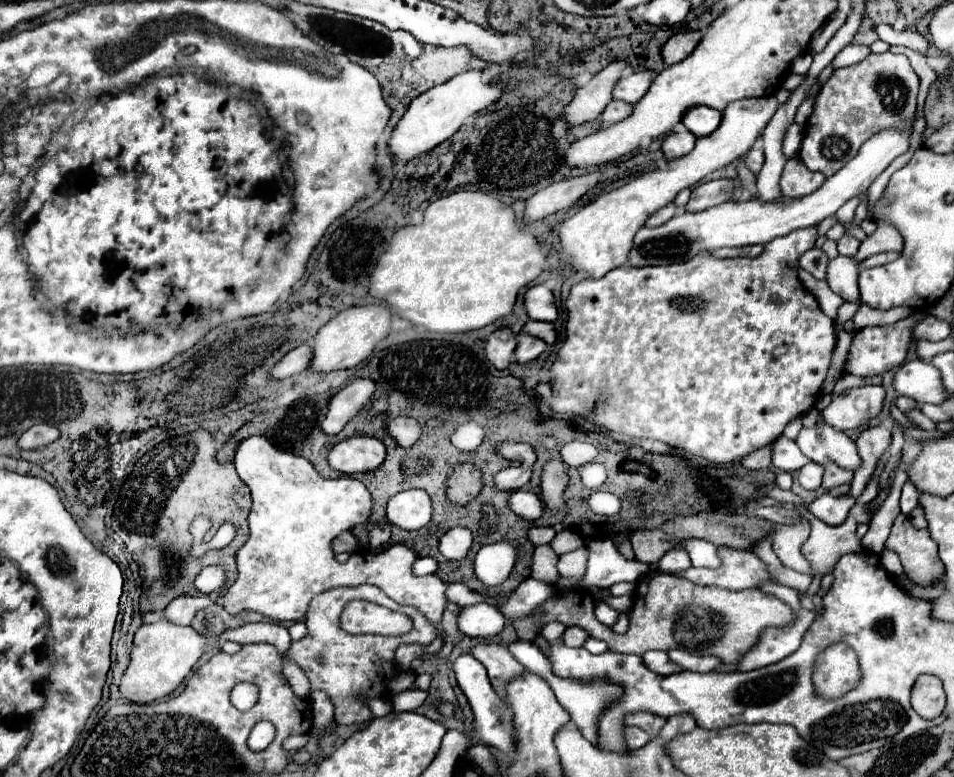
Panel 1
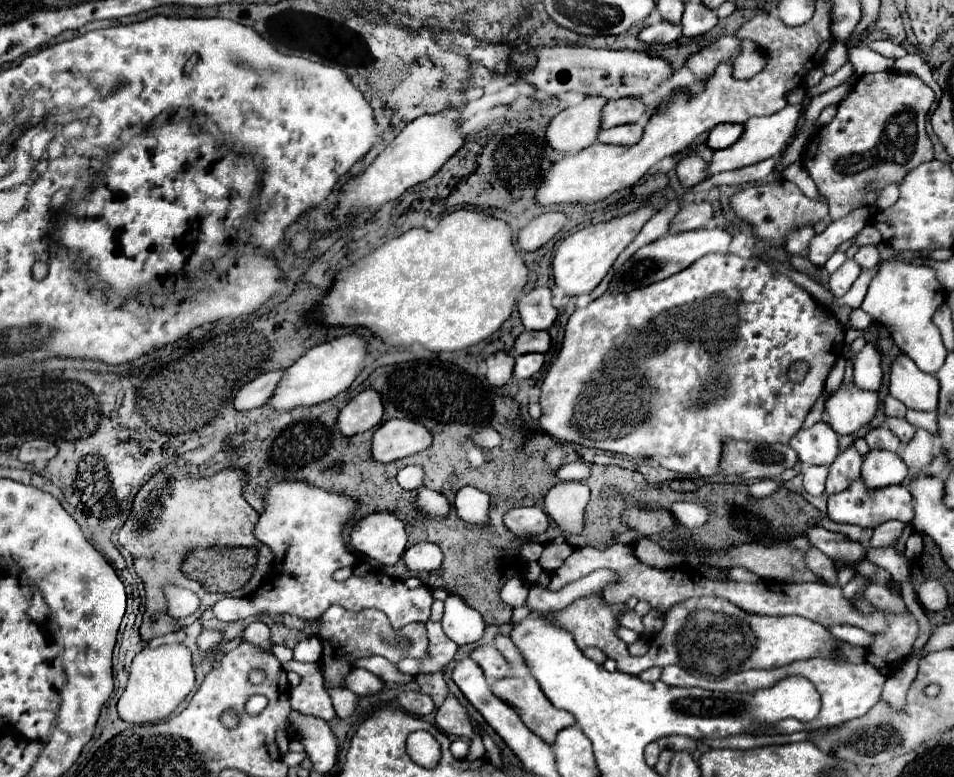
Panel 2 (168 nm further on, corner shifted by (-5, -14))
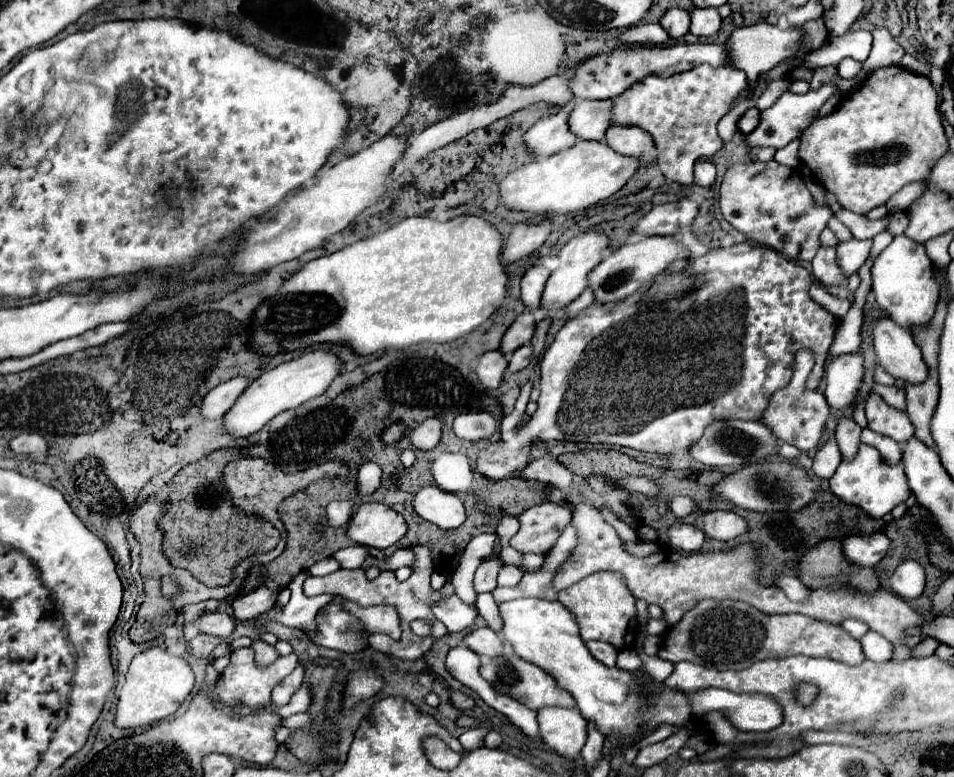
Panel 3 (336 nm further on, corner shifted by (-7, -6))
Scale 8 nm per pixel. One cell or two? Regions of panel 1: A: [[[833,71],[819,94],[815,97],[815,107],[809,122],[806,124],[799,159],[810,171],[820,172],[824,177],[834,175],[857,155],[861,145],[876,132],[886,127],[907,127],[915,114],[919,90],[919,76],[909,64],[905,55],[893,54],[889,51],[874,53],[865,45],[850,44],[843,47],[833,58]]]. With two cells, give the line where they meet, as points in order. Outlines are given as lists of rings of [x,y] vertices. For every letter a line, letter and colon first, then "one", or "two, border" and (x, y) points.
A: two, border (871, 52), (855, 64), (835, 69)

